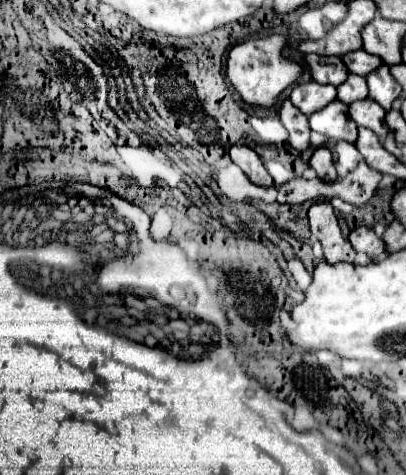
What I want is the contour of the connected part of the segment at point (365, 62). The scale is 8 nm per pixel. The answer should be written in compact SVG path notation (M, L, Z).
M364 49L350 51L350 53L342 55L342 61L344 61L344 65L348 67L350 73L362 75L362 77L366 77L366 75L368 75L370 71L374 71L378 65L382 65L382 59L366 53Z

